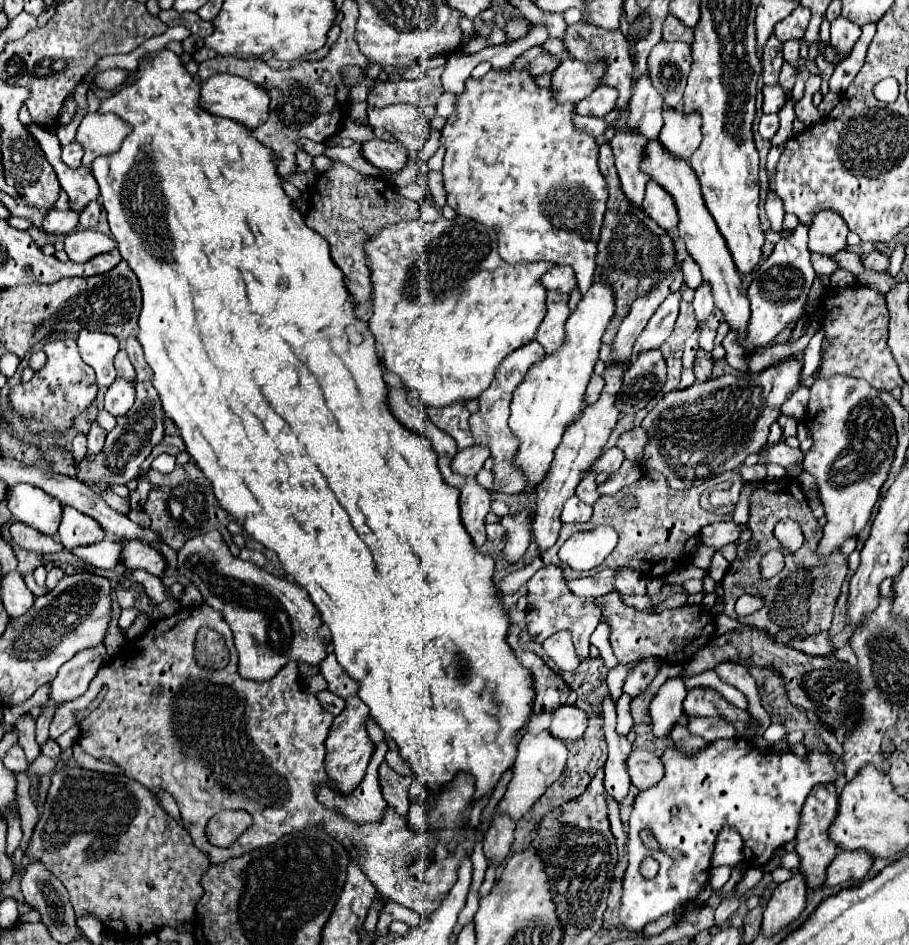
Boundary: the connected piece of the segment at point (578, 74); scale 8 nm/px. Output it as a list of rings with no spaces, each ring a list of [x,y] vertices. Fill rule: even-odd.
[[[568,57],[552,73],[552,91],[560,103],[588,97],[596,85],[600,85],[600,75],[604,75],[604,63],[584,63],[580,59]]]

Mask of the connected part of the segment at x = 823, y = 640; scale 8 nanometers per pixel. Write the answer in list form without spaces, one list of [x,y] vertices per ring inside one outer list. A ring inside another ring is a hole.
[[[826,631],[814,635],[812,639],[810,637],[808,639],[796,639],[792,643],[792,647],[798,649],[798,651],[802,651],[802,653],[810,653],[810,655],[830,655],[830,653],[836,651]]]

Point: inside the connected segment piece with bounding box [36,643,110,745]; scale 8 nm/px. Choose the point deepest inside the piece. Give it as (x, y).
(73, 679)

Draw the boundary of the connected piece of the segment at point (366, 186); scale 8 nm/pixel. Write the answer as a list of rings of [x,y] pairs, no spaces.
[[[334,161],[332,169],[318,177],[318,181],[310,187],[308,193],[312,193],[312,207],[306,215],[306,225],[328,241],[330,257],[334,265],[342,271],[344,283],[354,301],[358,303],[356,305],[368,309],[372,303],[372,289],[366,257],[362,255],[362,241],[374,237],[380,227],[388,223],[396,223],[402,219],[418,219],[418,203],[396,195],[386,181],[366,177],[338,161]]]

